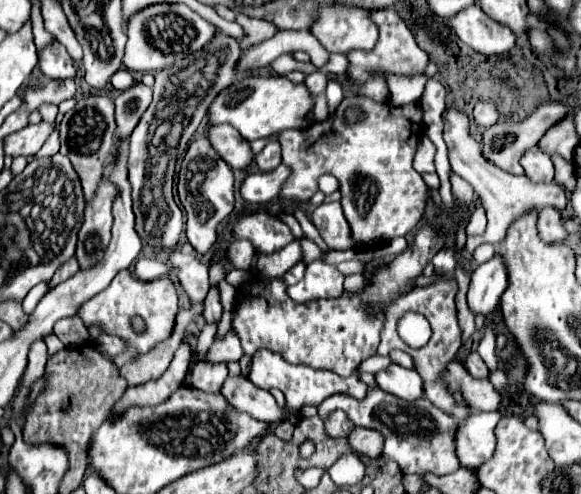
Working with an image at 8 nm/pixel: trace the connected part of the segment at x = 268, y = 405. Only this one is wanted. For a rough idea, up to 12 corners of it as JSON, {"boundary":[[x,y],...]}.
{"boundary":[[228,361],[222,395],[238,411],[260,421],[298,423],[300,415],[276,405]]}

